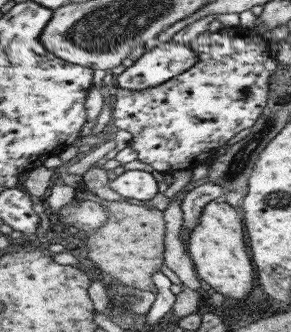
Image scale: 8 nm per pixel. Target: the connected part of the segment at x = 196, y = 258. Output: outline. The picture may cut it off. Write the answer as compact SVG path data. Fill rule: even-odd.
M208 202L190 234L185 250L193 270L208 291L216 291L232 300L242 300L254 290L254 268L244 248L244 229L240 211L226 202Z

